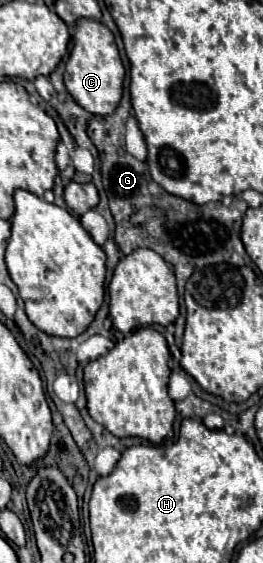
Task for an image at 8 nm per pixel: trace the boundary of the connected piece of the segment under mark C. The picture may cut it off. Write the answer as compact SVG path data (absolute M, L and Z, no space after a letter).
M82 18L74 26L72 36L72 52L64 70L64 84L70 96L92 114L112 114L122 98L122 82L124 82L124 66L114 42L112 32L98 20Z

